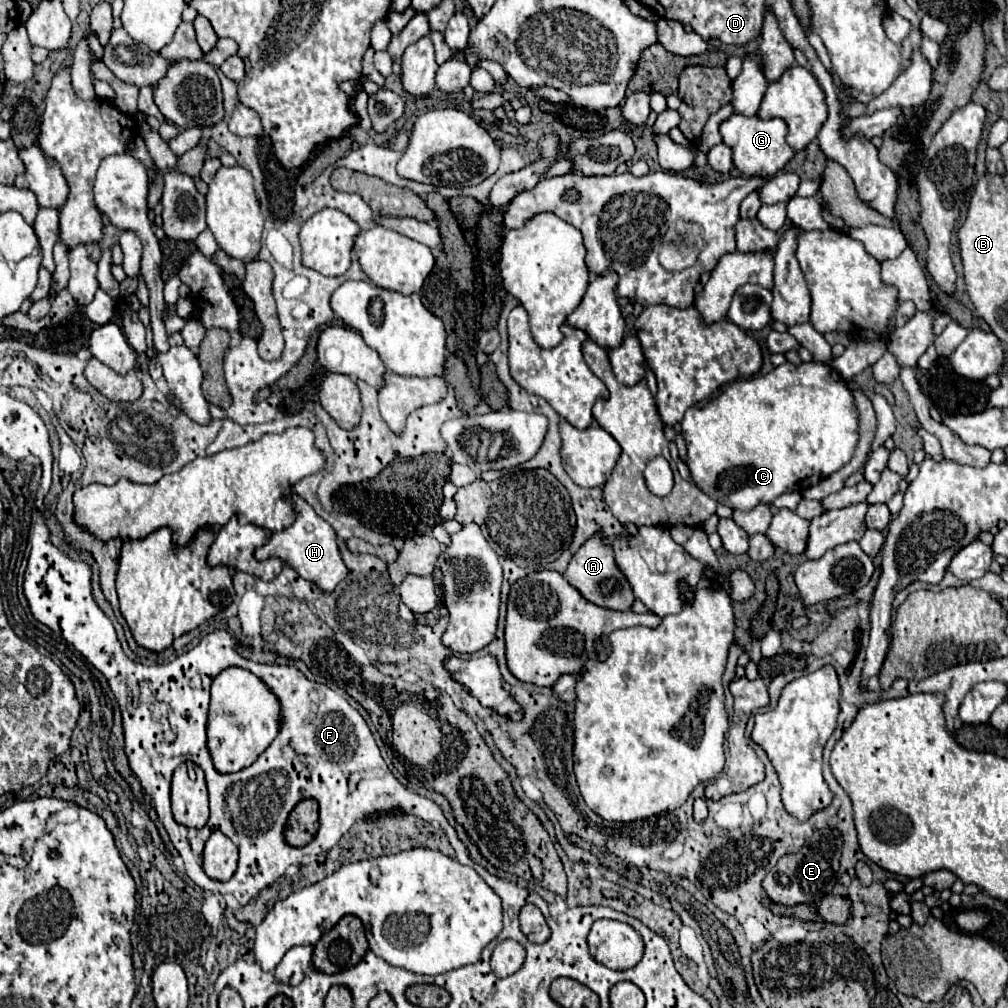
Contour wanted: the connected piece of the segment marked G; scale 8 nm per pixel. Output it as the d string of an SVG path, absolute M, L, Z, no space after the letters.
M732 114L726 122L720 126L720 134L724 138L724 144L732 148L734 156L732 162L734 166L744 174L744 176L760 176L760 178L770 178L778 170L782 170L794 156L794 150L786 144L786 124L780 118L772 120L760 120L758 116L740 116Z

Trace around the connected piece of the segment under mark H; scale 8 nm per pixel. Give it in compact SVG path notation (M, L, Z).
M292 496L292 500L294 500L296 514L298 514L296 522L282 532L274 532L268 544L256 550L256 560L268 560L272 556L278 556L286 564L290 564L302 578L314 580L324 592L332 592L338 586L338 582L344 580L348 574L348 568L336 544L336 532L324 518L320 518L314 512L314 508L306 500L302 500L300 496Z

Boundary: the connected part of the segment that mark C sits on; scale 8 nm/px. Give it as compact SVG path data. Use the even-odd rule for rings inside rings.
M786 362L766 376L756 374L730 384L702 408L688 408L682 436L688 444L688 468L694 484L720 504L752 510L756 504L772 504L784 492L804 492L846 466L858 442L858 408L844 378L830 364L794 366Z

